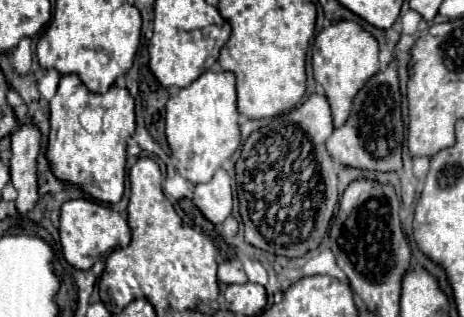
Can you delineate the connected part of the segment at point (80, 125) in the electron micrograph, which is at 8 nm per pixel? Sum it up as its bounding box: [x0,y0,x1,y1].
[47,73,135,203]

